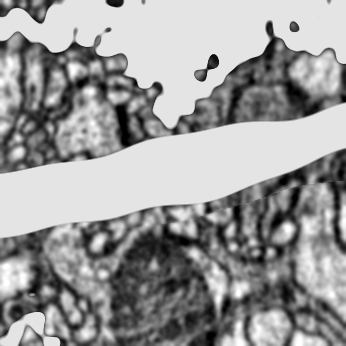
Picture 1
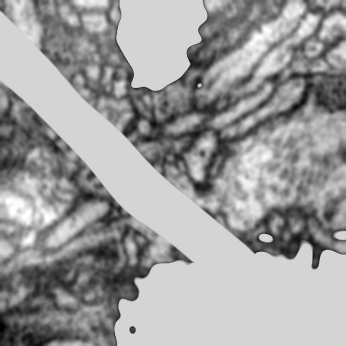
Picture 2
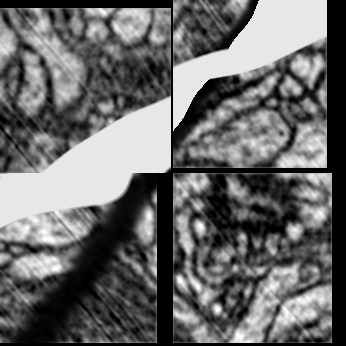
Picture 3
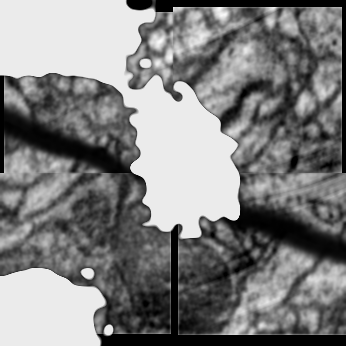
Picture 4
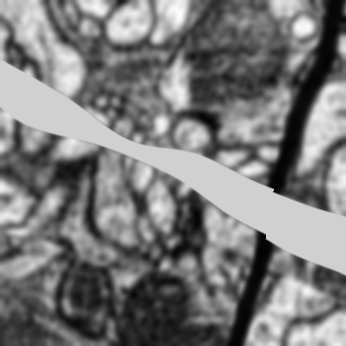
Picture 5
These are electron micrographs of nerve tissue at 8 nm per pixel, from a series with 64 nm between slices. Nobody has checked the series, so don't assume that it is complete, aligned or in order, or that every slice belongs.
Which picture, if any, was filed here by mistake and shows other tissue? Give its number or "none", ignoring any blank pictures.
none

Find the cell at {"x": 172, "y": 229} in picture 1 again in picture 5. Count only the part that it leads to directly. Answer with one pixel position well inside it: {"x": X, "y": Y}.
{"x": 191, "y": 134}

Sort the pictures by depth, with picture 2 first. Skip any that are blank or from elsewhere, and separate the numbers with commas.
2, 4, 3, 5, 1

